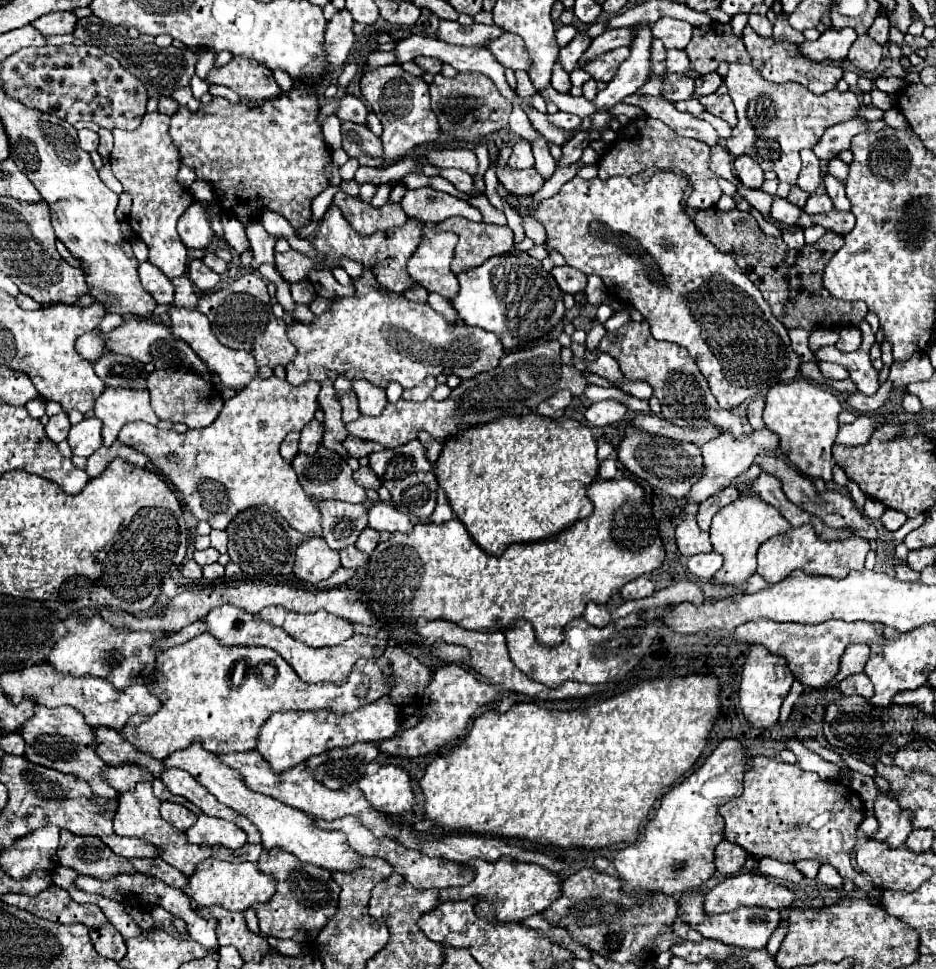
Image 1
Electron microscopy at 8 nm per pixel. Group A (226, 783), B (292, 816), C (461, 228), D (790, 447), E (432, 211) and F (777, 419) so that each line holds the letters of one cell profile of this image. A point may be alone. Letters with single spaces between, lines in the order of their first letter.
A B
C
D F
E

